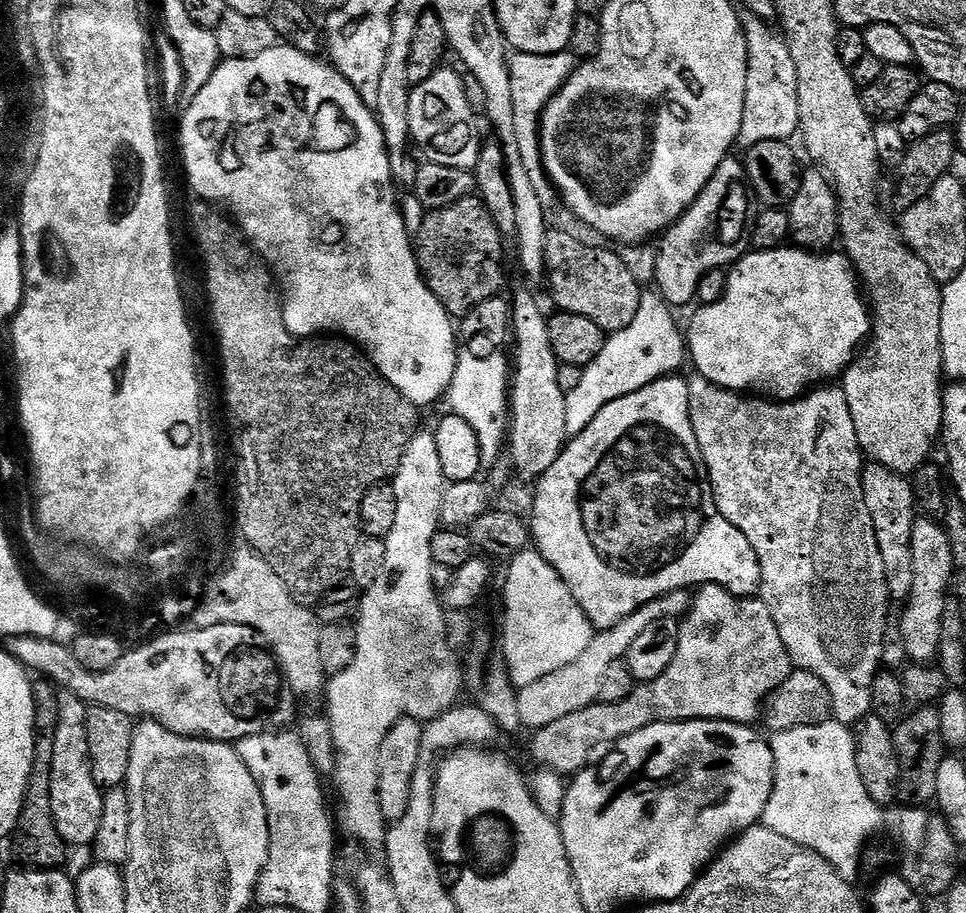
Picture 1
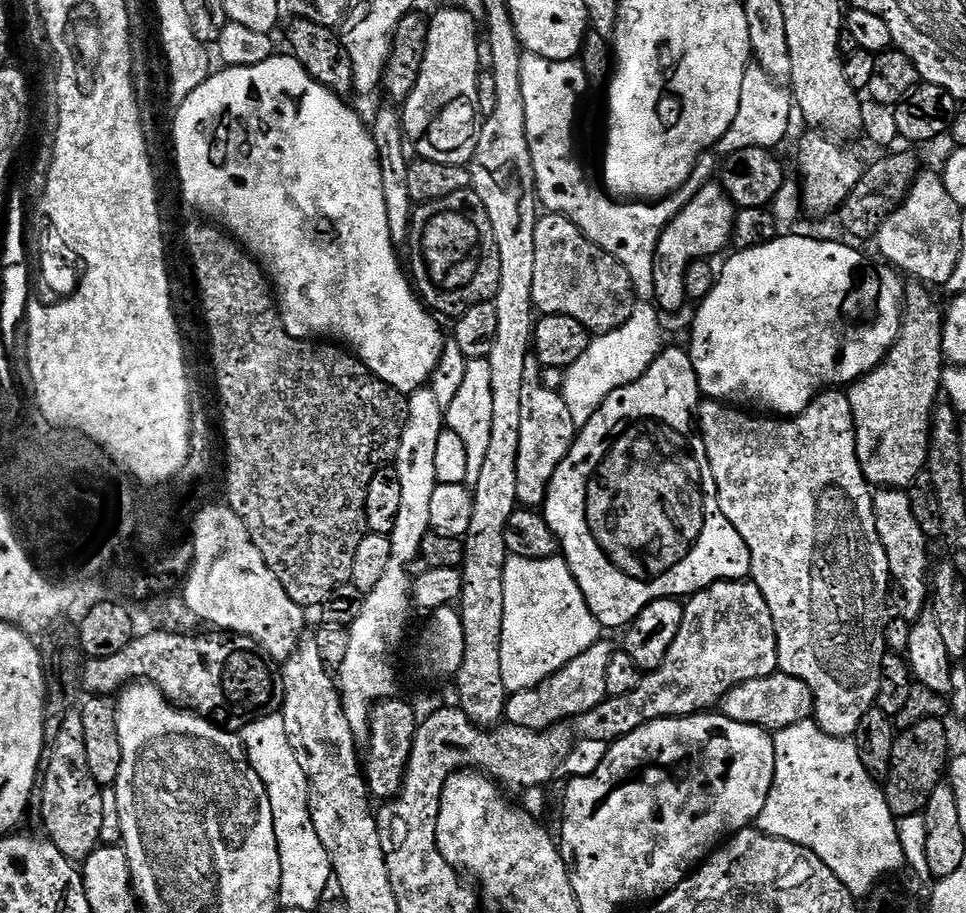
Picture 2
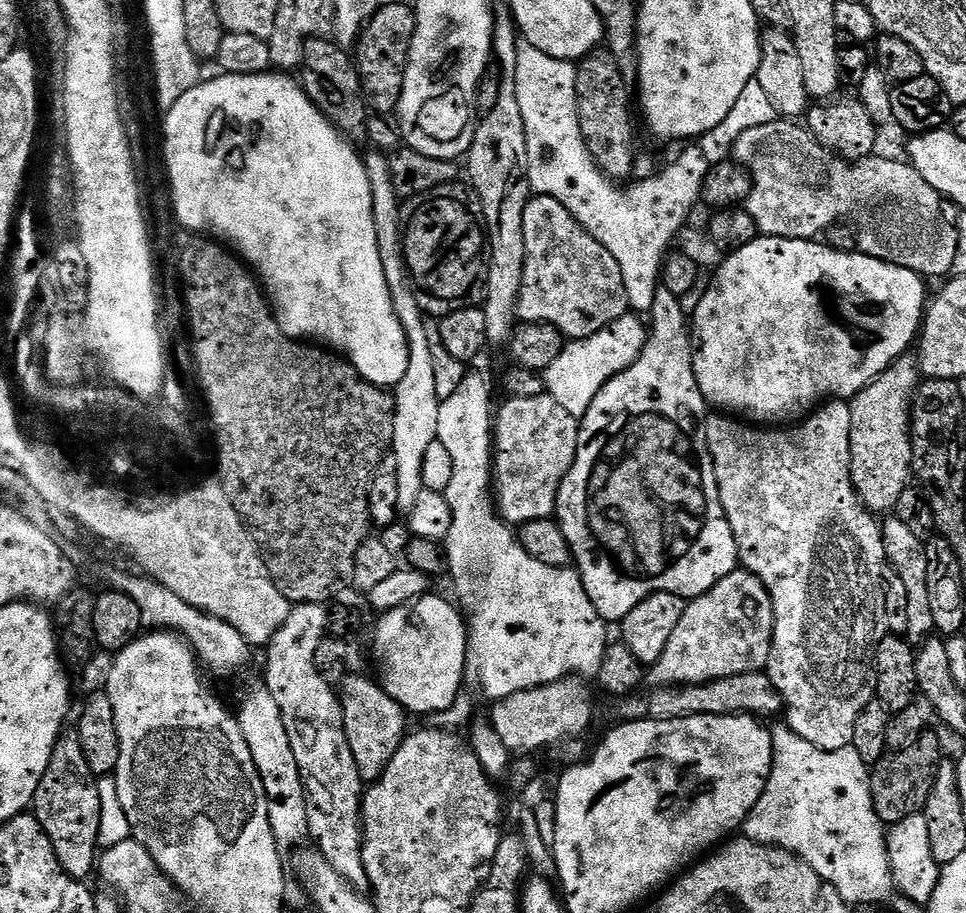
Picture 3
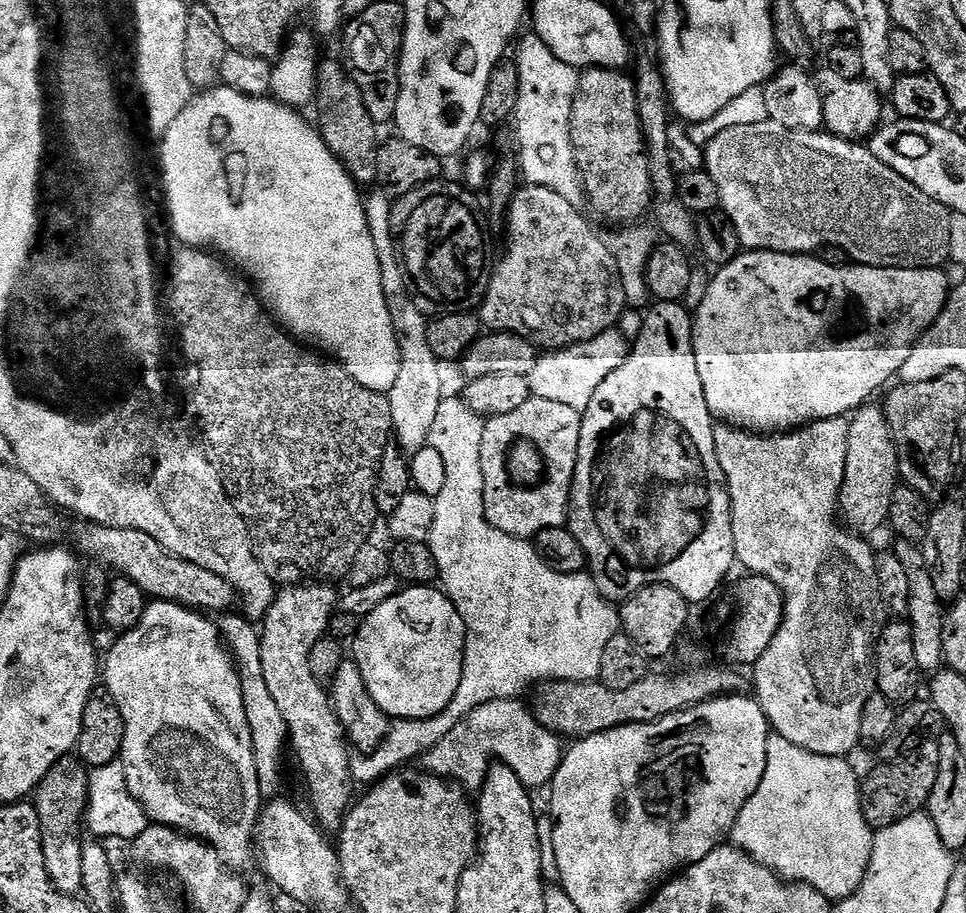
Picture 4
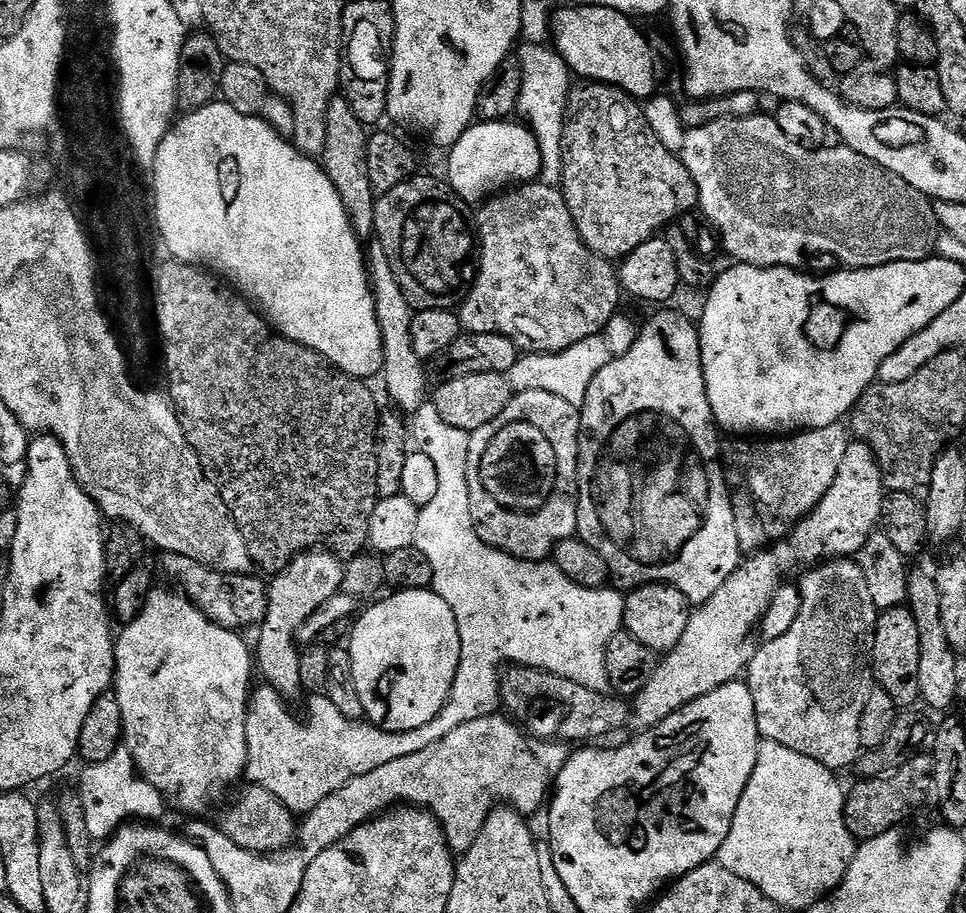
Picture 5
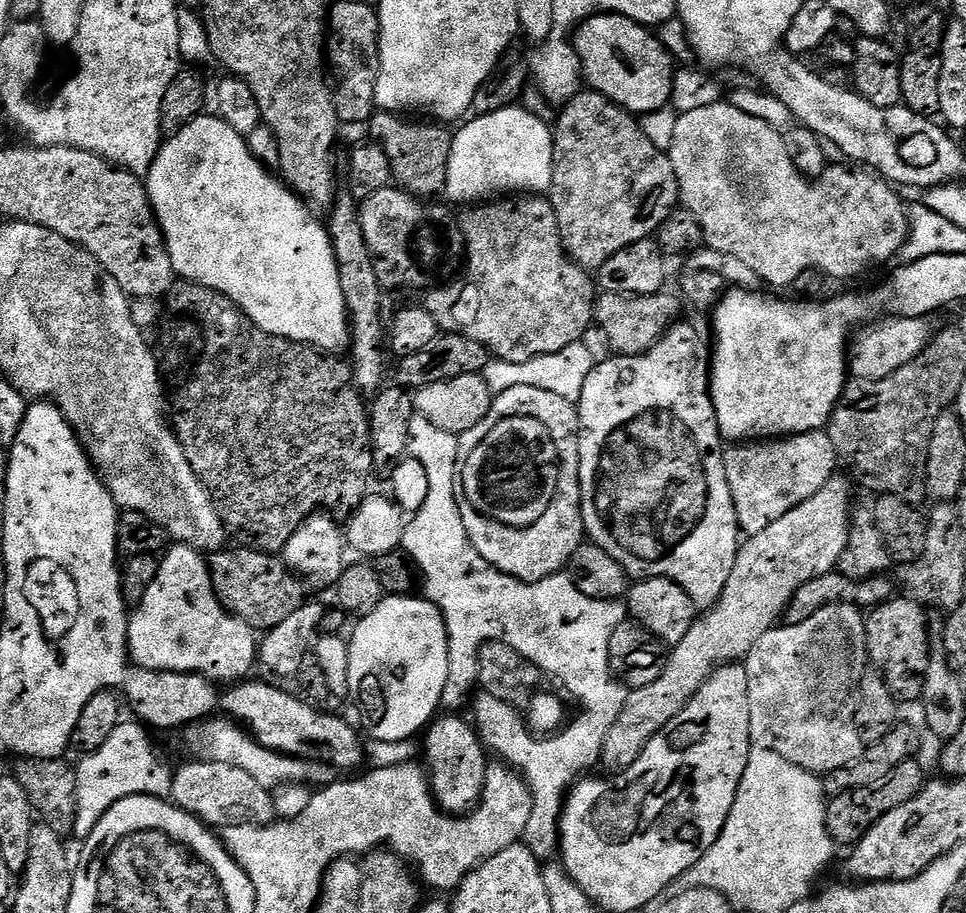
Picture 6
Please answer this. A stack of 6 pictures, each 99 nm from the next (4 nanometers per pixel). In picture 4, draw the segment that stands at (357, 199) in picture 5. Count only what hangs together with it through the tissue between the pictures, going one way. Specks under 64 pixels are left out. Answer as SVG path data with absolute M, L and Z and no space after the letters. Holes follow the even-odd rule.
M325 59L317 65L316 76L316 98L314 108L318 110L318 131L327 144L327 148L343 162L344 168L351 174L357 185L372 185L377 181L377 147L380 142L378 138L378 125L373 122L365 103L362 102L362 92L358 89L358 84L354 82L349 69L341 62Z

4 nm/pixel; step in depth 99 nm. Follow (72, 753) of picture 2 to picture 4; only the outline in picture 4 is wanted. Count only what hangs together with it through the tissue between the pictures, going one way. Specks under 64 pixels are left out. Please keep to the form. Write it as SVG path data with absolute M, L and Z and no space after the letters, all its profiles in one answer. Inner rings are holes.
M75 755L63 756L42 778L34 793L38 822L42 830L42 854L46 854L46 874L62 894L76 896L82 889L82 846L80 828L85 827L88 811L88 778L90 772Z

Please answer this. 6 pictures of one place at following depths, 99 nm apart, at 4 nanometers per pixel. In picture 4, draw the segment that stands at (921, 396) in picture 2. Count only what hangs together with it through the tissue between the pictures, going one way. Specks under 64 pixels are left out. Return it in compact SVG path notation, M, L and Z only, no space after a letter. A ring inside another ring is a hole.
M879 403L863 404L848 420L846 474L842 478L839 515L853 533L869 534L888 524L890 498L900 480L900 456Z

